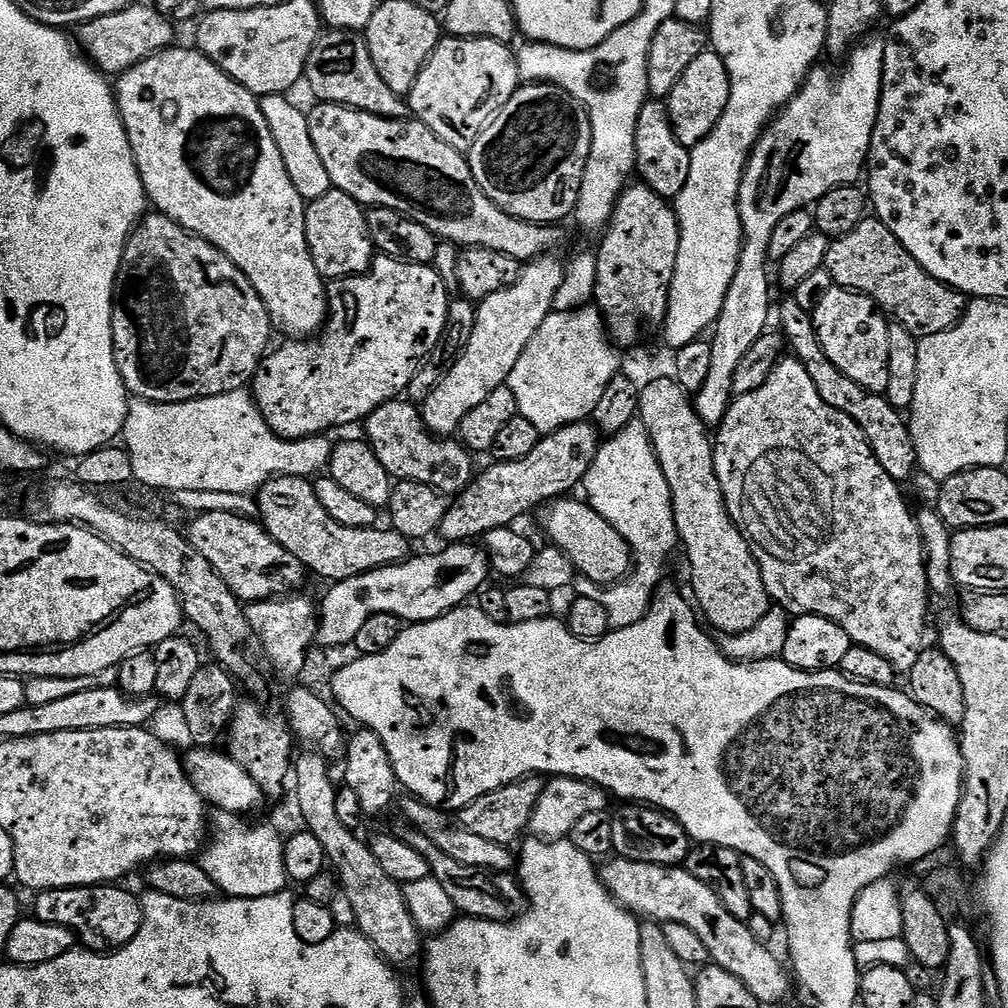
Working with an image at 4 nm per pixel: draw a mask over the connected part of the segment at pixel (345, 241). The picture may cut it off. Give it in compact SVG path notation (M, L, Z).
M333 190L305 207L306 242L318 266L318 274L325 281L341 280L344 276L359 276L368 271L374 259L372 239L368 233L365 209L350 194Z

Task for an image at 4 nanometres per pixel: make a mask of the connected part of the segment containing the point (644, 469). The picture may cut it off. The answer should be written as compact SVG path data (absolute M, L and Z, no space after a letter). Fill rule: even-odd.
M639 422L626 426L626 430L611 437L601 447L590 470L584 475L582 492L585 492L587 504L602 514L602 518L606 518L606 522L610 522L610 526L614 526L614 530L618 530L628 543L631 567L625 579L603 590L583 578L575 581L574 588L579 595L594 598L600 603L609 629L625 628L641 620L648 612L652 596L665 577L668 555L678 548L670 486L662 474L662 466L658 466L650 438Z

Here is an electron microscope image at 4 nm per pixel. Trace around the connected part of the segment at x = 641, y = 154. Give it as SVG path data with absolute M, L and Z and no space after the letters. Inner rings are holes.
M663 99L645 100L638 114L638 126L634 126L634 154L636 155L635 175L647 188L654 190L654 194L669 202L675 201L676 196L682 194L682 189L686 187L686 177L690 174L692 153L689 145L678 142L668 113L668 105Z

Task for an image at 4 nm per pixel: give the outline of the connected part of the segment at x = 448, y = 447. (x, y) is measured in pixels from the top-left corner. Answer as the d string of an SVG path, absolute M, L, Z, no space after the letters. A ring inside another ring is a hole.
M397 398L378 406L378 410L374 410L367 420L363 421L363 428L365 432L363 435L366 437L367 444L372 447L374 454L378 454L378 462L382 462L382 466L386 466L386 470L393 481L422 482L422 486L430 486L452 498L463 492L464 487L474 479L474 471L472 472L473 453L469 452L459 439L433 436L424 426L421 409L407 398Z

